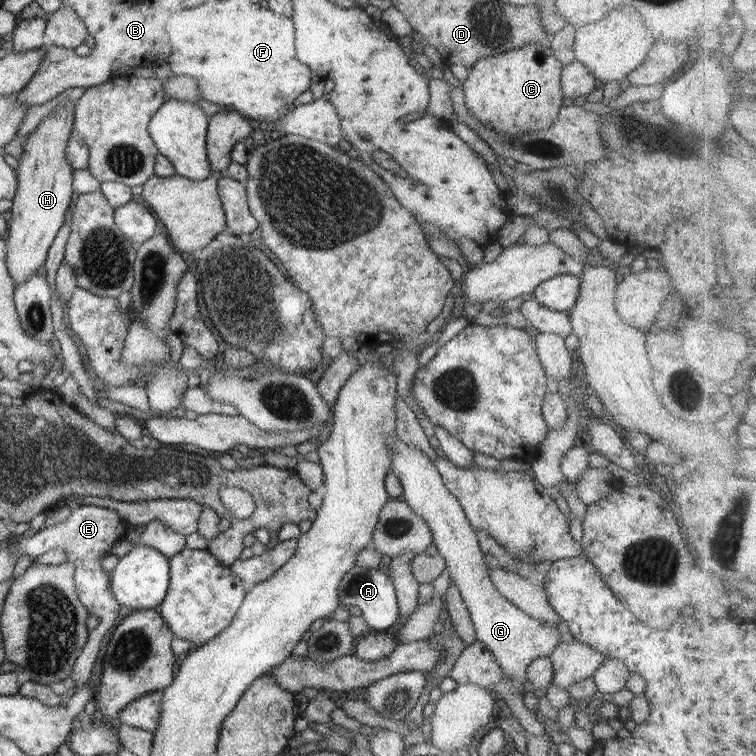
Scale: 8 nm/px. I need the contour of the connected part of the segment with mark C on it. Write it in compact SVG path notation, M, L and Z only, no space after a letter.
M527 43L497 55L475 61L461 88L463 102L469 115L481 121L491 131L523 135L545 130L555 122L561 100L560 72L562 64L553 56L549 46Z

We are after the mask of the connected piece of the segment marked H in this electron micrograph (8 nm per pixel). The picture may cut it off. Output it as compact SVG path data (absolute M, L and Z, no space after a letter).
M63 99L43 117L27 139L22 140L21 155L17 158L17 189L10 208L11 218L6 226L5 266L14 285L27 281L43 264L55 234L68 220L74 195L71 188L73 167L65 159L65 144L73 122L73 106Z

